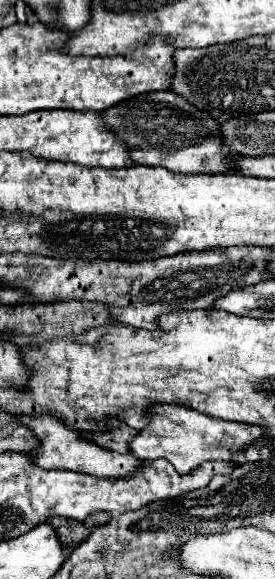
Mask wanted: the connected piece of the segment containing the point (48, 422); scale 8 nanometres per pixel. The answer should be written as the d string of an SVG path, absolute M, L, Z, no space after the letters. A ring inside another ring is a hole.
M23 415L21 421L31 427L35 437L41 439L41 449L37 453L33 453L33 457L37 459L37 465L41 465L45 469L83 471L83 473L89 473L95 477L123 477L123 475L133 473L141 465L141 461L135 459L133 455L119 455L113 451L105 451L105 449L97 447L95 443L81 439L75 429L67 429L65 423L61 423L59 419L55 419L51 415L39 415L39 417ZM123 465L127 465L127 467L123 469Z

